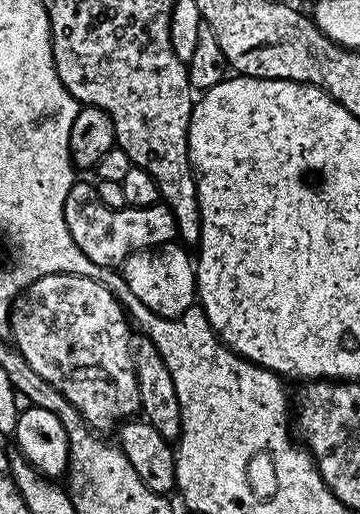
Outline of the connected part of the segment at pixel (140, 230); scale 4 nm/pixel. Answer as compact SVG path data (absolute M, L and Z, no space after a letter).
M76 180L69 188L69 196L65 196L65 233L73 236L77 248L81 248L81 252L85 252L93 264L112 268L122 267L130 254L166 246L177 238L173 212L162 201L140 210L114 210L101 204L95 186L83 180Z

